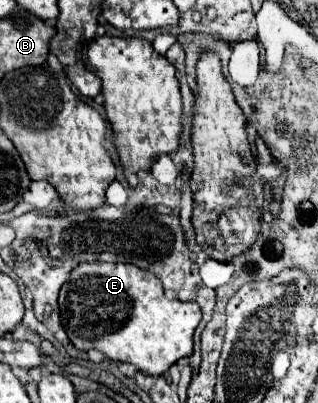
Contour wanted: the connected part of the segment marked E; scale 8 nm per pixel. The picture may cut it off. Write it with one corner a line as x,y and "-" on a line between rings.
129,263
77,265
59,291
59,309
61,325
79,351
89,351
93,345
97,351
103,351
107,359
133,363
139,371
149,375
163,375
177,359
189,357
193,353
193,333
201,321
201,309
197,303
167,299
161,281
153,273
141,271

